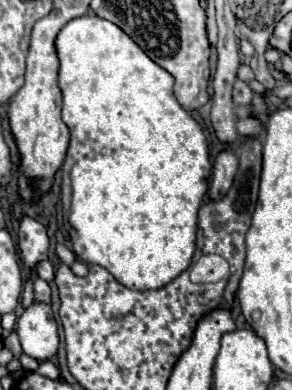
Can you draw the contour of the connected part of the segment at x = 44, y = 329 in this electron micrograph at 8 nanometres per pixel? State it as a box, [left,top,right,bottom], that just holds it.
[17,302,59,362]

